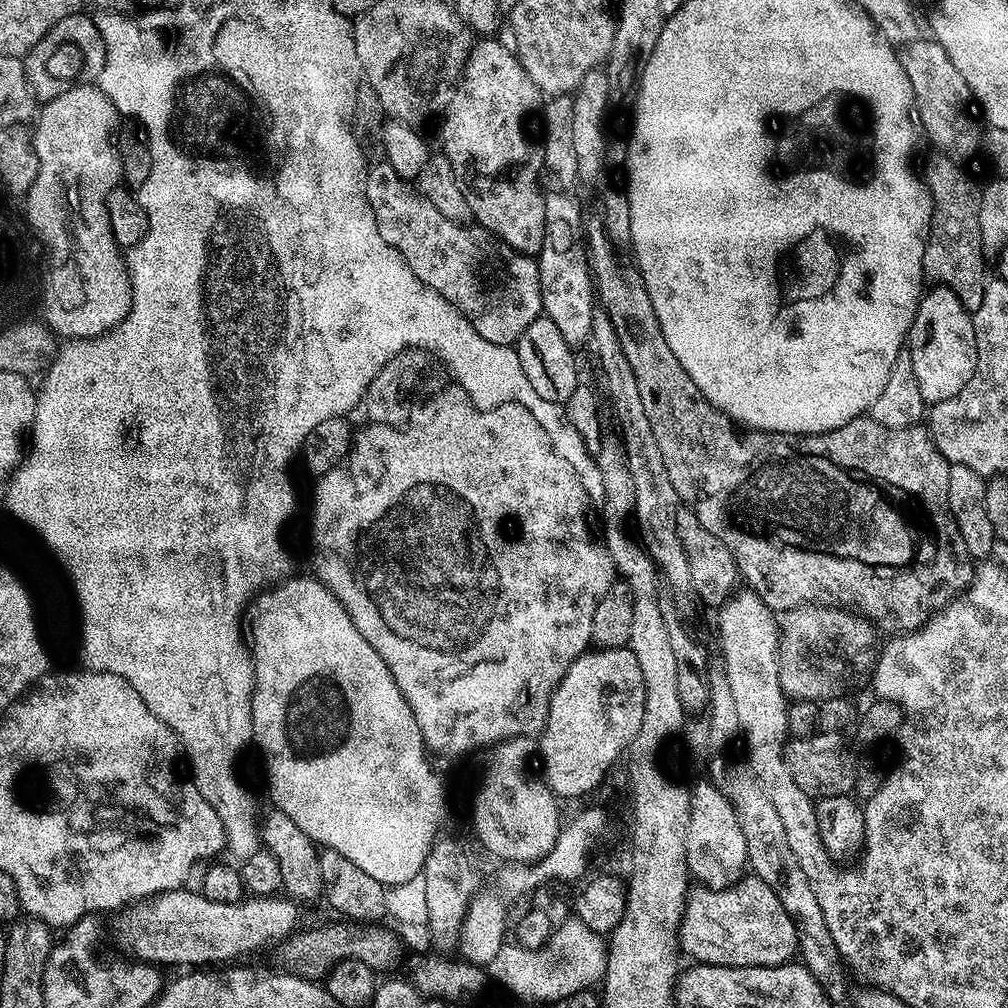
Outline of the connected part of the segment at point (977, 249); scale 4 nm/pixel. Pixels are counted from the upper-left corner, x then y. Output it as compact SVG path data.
M939 150L929 153L924 172L922 168L922 179L932 193L932 217L924 251L924 278L933 285L954 290L954 294L958 294L958 302L962 302L966 311L973 313L982 306L986 283L986 257L979 226L981 185L972 181L971 174L960 165L963 163L959 159Z

